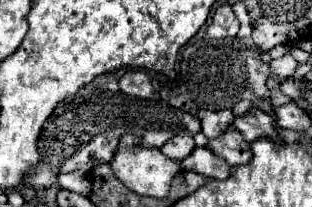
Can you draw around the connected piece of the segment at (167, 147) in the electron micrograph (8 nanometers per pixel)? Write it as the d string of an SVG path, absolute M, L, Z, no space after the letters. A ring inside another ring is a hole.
M178 134L178 136L170 138L160 150L162 150L162 154L166 154L170 160L180 162L180 160L184 160L184 158L188 158L188 156L192 154L192 148L196 148L196 146L194 146L194 138L188 136L188 134Z

